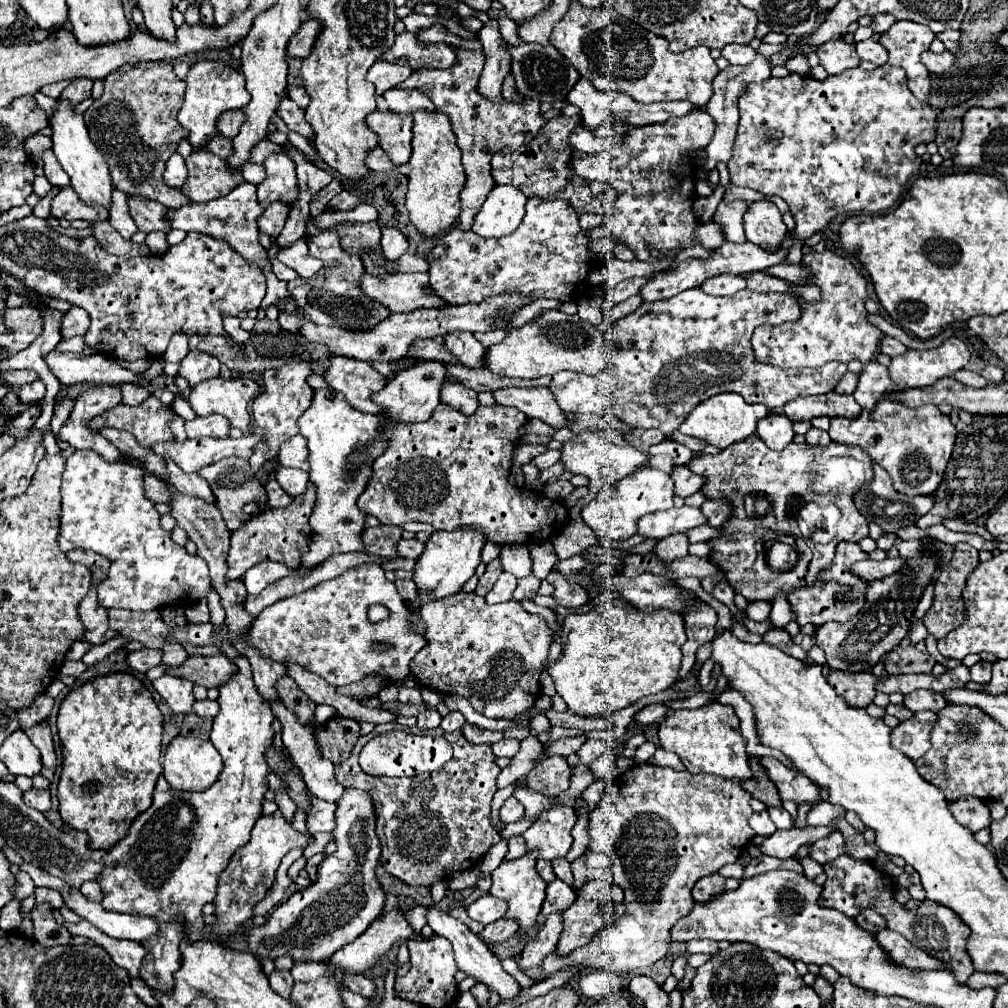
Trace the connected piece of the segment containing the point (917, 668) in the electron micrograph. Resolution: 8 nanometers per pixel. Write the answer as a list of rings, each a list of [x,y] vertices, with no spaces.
[[[897,646],[893,652],[883,656],[883,666],[887,674],[919,674],[931,672],[935,658],[929,652],[919,652],[915,646]]]

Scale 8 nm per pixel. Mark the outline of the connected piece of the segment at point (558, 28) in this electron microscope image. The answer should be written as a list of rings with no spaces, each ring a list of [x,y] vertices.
[[[571,2],[565,16],[555,24],[549,42],[599,90],[617,90],[645,104],[661,100],[687,100],[703,108],[713,94],[711,82],[719,72],[709,48],[697,46],[693,50],[673,54],[669,52],[665,38],[635,26],[629,18],[605,6],[585,8]]]

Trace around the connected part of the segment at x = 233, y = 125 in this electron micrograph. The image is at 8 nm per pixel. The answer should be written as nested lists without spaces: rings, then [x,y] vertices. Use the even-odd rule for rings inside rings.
[[[243,110],[241,112],[225,112],[225,116],[217,118],[217,130],[219,130],[221,136],[233,138],[233,136],[237,136],[239,126],[243,124],[243,120],[245,120]]]

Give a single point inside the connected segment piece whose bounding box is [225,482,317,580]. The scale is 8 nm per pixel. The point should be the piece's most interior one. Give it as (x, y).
(282, 535)

